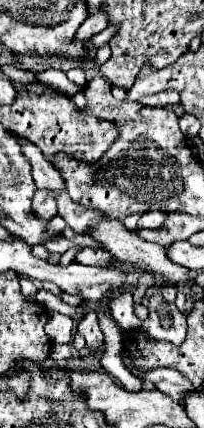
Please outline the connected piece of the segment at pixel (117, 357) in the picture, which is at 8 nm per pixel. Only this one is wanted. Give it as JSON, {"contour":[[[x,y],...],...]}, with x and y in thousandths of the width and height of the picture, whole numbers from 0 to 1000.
{"contour":[[[475,720],[466,729],[485,738],[485,762],[495,762],[505,785],[515,785],[515,813],[505,813],[505,832],[495,832],[505,860],[554,883],[574,883],[623,911],[691,911],[691,888],[672,879],[642,879],[642,869],[623,869],[623,860],[593,841],[593,818],[603,818],[593,776],[603,771],[554,748],[534,720]]]}

